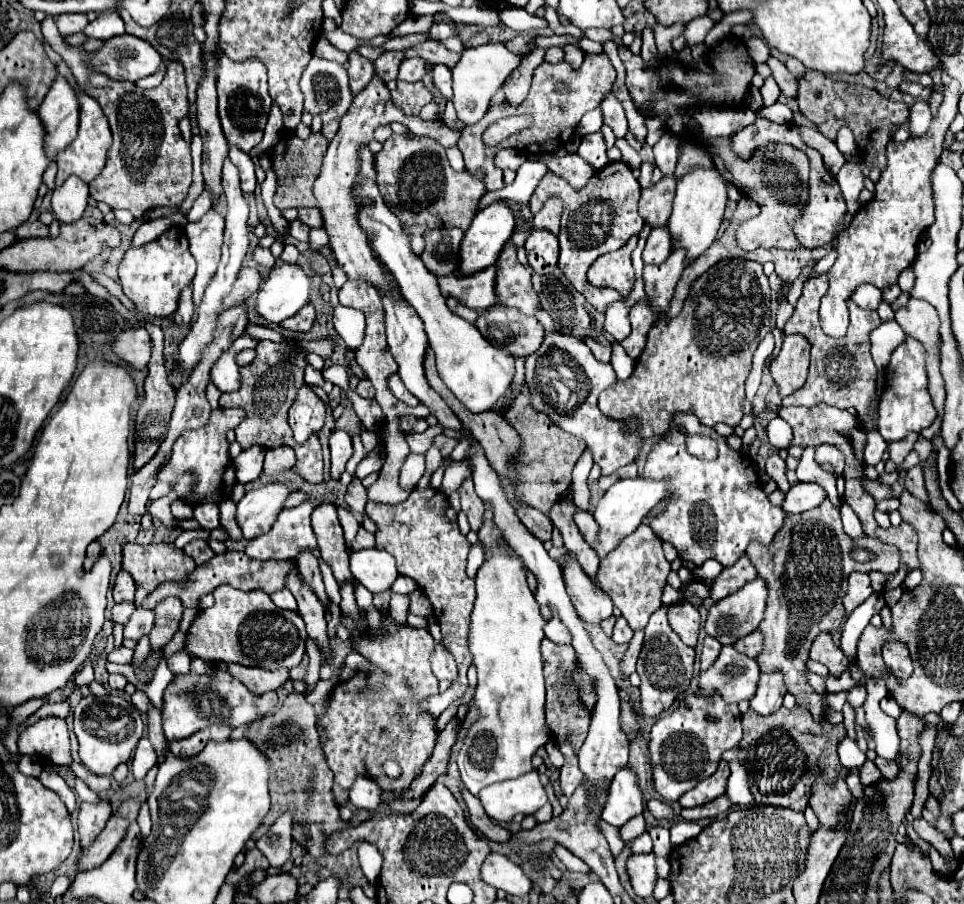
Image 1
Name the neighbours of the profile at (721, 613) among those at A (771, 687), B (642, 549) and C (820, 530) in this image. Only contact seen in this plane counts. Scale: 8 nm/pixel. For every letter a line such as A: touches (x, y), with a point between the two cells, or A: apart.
A: apart
B: apart
C: touches (767, 598)

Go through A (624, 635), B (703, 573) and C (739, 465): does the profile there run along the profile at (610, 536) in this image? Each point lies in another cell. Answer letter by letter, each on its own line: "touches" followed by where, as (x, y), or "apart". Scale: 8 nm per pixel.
A: apart
B: apart
C: touches (659, 479)

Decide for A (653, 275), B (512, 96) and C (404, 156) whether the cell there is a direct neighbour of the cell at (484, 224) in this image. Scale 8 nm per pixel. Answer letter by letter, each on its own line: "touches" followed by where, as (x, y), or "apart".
A: apart
B: apart
C: touches (471, 221)

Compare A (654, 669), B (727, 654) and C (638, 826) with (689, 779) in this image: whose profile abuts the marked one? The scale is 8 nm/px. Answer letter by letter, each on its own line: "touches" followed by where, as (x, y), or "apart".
A: touches (672, 706)
B: touches (715, 696)
C: apart

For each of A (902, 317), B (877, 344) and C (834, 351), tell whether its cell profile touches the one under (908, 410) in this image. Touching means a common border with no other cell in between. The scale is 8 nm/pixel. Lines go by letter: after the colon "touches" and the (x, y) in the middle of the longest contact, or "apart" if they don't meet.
A: touches (926, 371)
B: touches (892, 351)
C: touches (877, 414)

